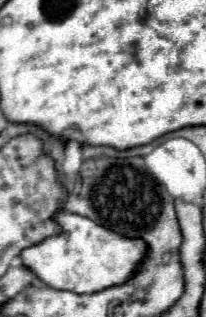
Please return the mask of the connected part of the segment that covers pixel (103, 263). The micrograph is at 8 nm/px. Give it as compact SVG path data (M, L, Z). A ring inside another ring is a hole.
M58 212L56 220L62 224L62 232L58 236L46 238L44 242L22 252L24 266L30 268L50 288L70 290L78 294L102 292L102 288L126 284L126 280L134 276L134 268L142 264L142 256L146 256L144 240L134 240L118 232L110 232L110 228L100 226L90 218Z

